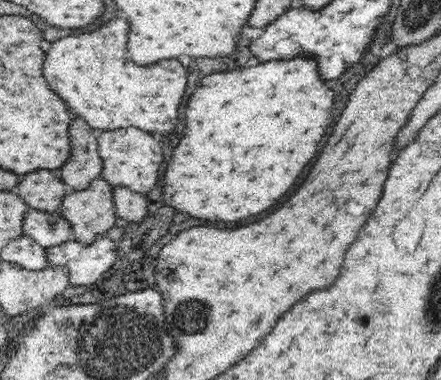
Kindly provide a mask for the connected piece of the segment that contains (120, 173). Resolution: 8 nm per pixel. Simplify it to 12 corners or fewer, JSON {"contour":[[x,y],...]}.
{"contour":[[133,127],[103,131],[101,177],[146,197],[163,151]]}

